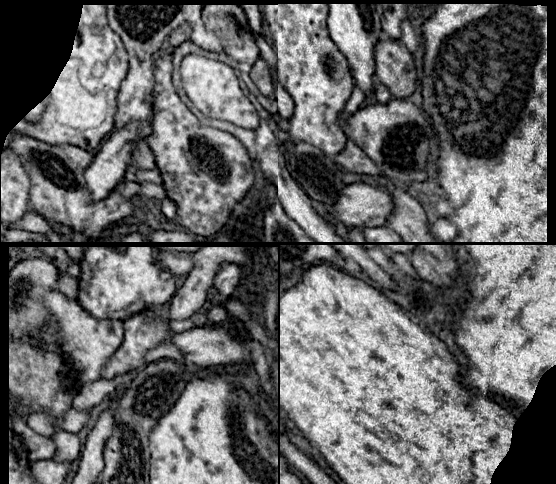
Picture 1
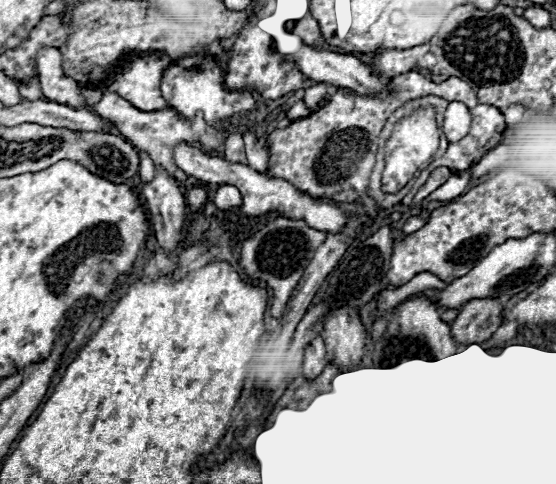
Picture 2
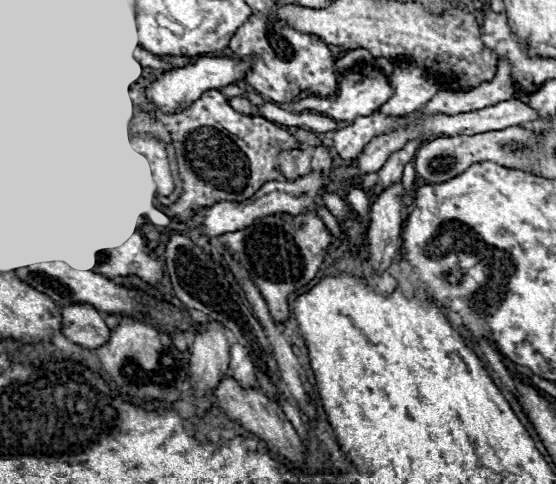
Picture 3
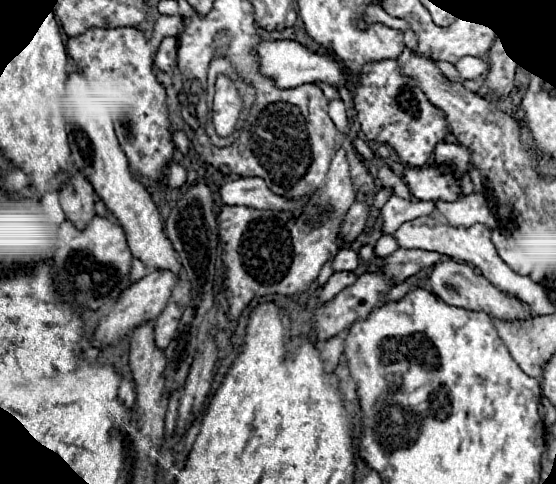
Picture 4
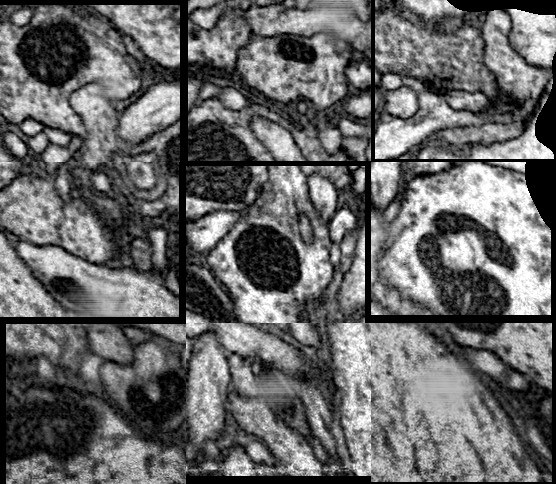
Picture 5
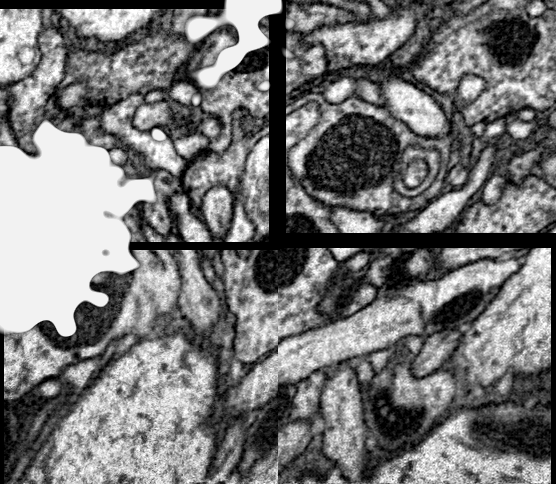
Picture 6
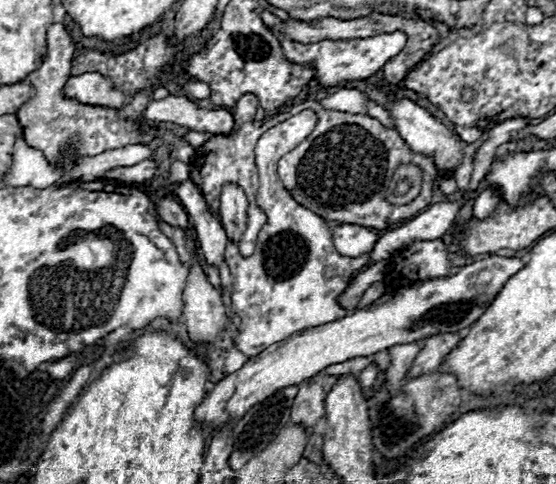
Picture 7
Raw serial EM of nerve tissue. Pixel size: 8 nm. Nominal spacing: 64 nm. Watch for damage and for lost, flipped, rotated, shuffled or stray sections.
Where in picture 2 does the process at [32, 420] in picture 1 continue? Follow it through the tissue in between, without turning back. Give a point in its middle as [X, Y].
[55, 86]

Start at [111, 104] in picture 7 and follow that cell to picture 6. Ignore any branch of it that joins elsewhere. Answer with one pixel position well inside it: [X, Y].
[72, 98]

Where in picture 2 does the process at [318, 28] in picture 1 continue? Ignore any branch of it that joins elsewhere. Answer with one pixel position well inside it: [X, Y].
[513, 204]

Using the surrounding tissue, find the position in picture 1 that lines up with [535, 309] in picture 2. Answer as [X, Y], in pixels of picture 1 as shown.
[402, 16]

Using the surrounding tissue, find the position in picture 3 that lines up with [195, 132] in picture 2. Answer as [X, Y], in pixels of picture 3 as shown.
[360, 132]

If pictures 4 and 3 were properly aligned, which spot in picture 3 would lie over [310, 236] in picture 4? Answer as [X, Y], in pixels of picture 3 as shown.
[300, 217]

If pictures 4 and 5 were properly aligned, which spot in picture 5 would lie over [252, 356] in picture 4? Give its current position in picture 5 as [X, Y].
[330, 335]

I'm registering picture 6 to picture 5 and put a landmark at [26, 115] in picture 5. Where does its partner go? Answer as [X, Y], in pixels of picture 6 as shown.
[531, 102]

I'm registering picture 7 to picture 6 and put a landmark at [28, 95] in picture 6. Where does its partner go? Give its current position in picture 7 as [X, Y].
[38, 87]

